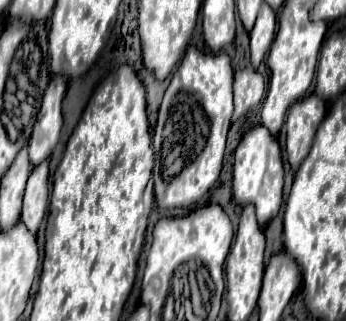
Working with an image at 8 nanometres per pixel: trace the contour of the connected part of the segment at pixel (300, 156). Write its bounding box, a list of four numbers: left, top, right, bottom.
[285,94,327,170]

